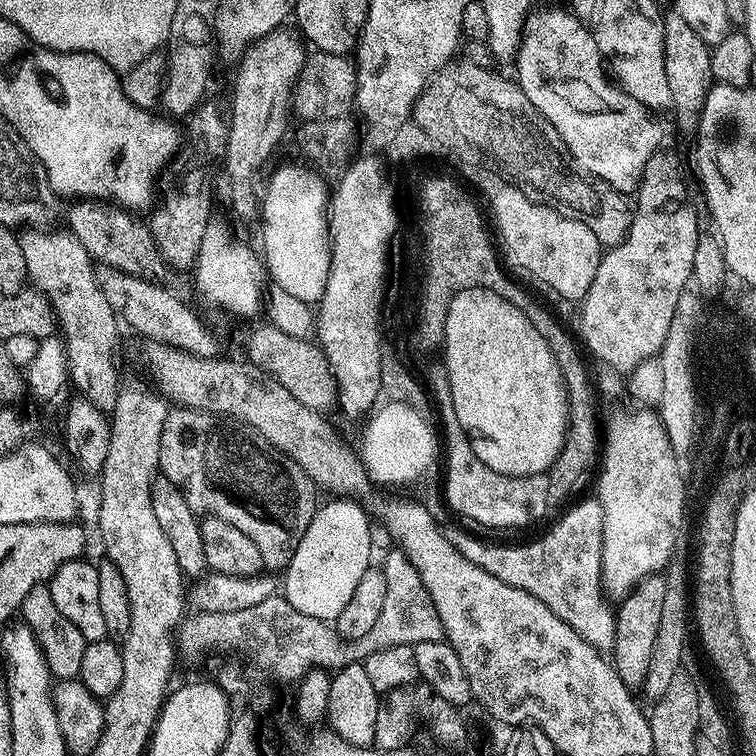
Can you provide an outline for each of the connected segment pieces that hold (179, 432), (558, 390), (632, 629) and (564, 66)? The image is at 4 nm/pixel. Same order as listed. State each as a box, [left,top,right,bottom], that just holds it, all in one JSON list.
[[159,406,318,574],[442,290,568,476],[610,574,664,690],[514,11,661,194]]

